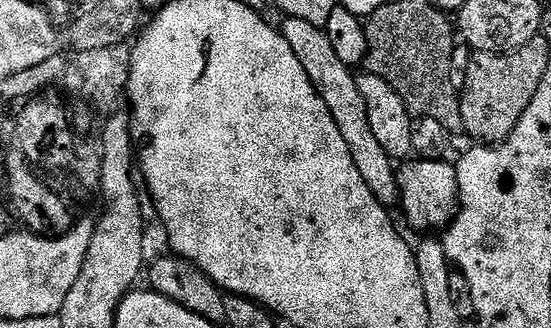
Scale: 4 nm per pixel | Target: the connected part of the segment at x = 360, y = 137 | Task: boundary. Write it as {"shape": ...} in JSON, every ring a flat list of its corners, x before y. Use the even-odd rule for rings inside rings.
{"shape":[[285,18,283,22,282,30,286,41,290,49,294,49,298,61,302,61,314,89,322,97,322,101,326,101,326,109,330,109,330,117,334,117,334,125,338,125,342,138,350,149,350,157,354,157,354,165,358,165,358,173,362,173,362,181,370,185,370,193,374,193,380,203,389,209,395,208,400,197,400,186,396,184,398,171,393,158,387,155,381,142,374,137,366,101,358,89,353,68,342,65,342,60,330,46,330,37,326,37,323,27,294,18]]}

